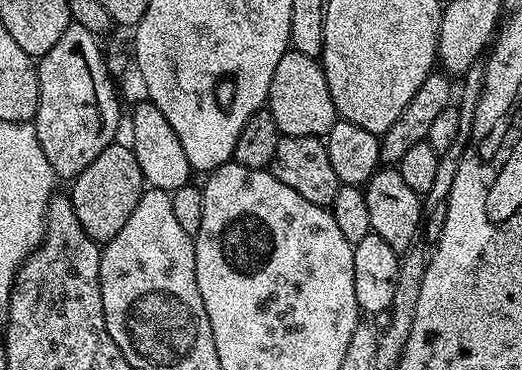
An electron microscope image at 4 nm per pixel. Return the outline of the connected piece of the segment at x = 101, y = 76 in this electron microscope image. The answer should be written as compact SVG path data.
M75 22L68 25L66 34L50 46L44 56L39 57L36 73L38 74L38 110L36 111L36 133L38 142L42 142L42 150L46 153L46 162L55 170L57 177L74 178L106 150L117 139L116 131L120 128L120 104L116 101L114 83L106 63L105 53L100 53L97 33L86 30Z

